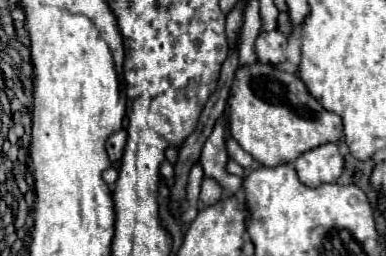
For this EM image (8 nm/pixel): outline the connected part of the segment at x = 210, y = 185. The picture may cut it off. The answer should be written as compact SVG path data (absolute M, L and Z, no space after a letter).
M203 177L203 185L201 185L201 201L203 201L203 205L213 205L221 197L223 197L221 185L211 177Z

